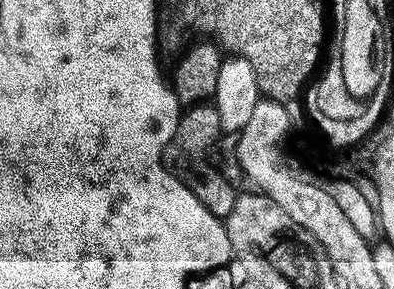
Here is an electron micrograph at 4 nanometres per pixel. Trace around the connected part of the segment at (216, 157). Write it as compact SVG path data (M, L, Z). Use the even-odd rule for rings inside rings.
M203 104L187 109L181 115L178 124L176 150L182 153L182 162L186 165L184 181L190 191L212 212L212 216L225 220L232 216L232 208L236 208L239 191L234 190L234 182L226 175L226 158L222 155L222 138L224 131L218 115L218 107L214 104Z

